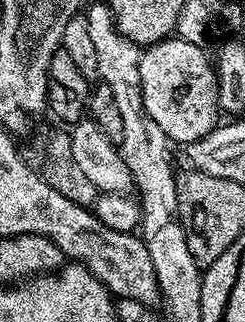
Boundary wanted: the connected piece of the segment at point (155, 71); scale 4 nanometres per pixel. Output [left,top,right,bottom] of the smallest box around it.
[140,38,220,146]

